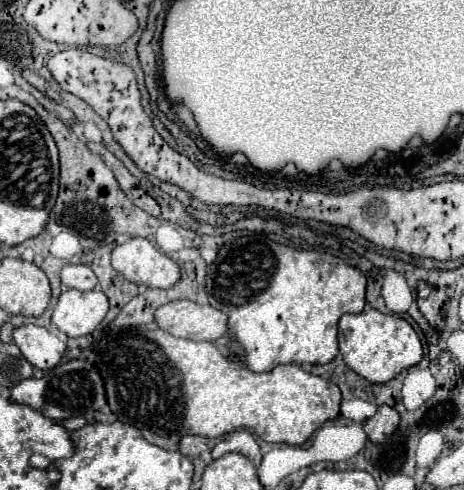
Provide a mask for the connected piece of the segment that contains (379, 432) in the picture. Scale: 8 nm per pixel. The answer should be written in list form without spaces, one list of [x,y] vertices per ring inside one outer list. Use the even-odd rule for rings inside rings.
[[[380,406],[372,418],[364,422],[364,432],[372,442],[384,442],[400,424],[400,416],[390,406]]]

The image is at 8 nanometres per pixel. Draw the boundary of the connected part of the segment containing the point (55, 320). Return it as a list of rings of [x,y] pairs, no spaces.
[[[66,290],[60,294],[52,314],[52,324],[68,338],[90,334],[106,316],[108,298],[102,290]]]

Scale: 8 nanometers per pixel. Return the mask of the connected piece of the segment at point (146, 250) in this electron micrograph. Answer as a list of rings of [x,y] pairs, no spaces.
[[[146,238],[118,244],[112,250],[111,265],[126,280],[148,288],[170,288],[180,280],[178,264],[156,250]]]

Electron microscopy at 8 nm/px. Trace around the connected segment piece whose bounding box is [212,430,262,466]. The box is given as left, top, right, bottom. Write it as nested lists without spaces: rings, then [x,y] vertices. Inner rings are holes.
[[[236,430],[236,432],[230,432],[226,434],[212,450],[212,456],[214,458],[220,458],[222,454],[226,452],[238,452],[238,454],[244,454],[246,458],[250,458],[254,462],[254,466],[260,466],[260,458],[262,458],[262,452],[260,452],[260,446],[256,442],[256,438],[248,432],[248,430]]]

